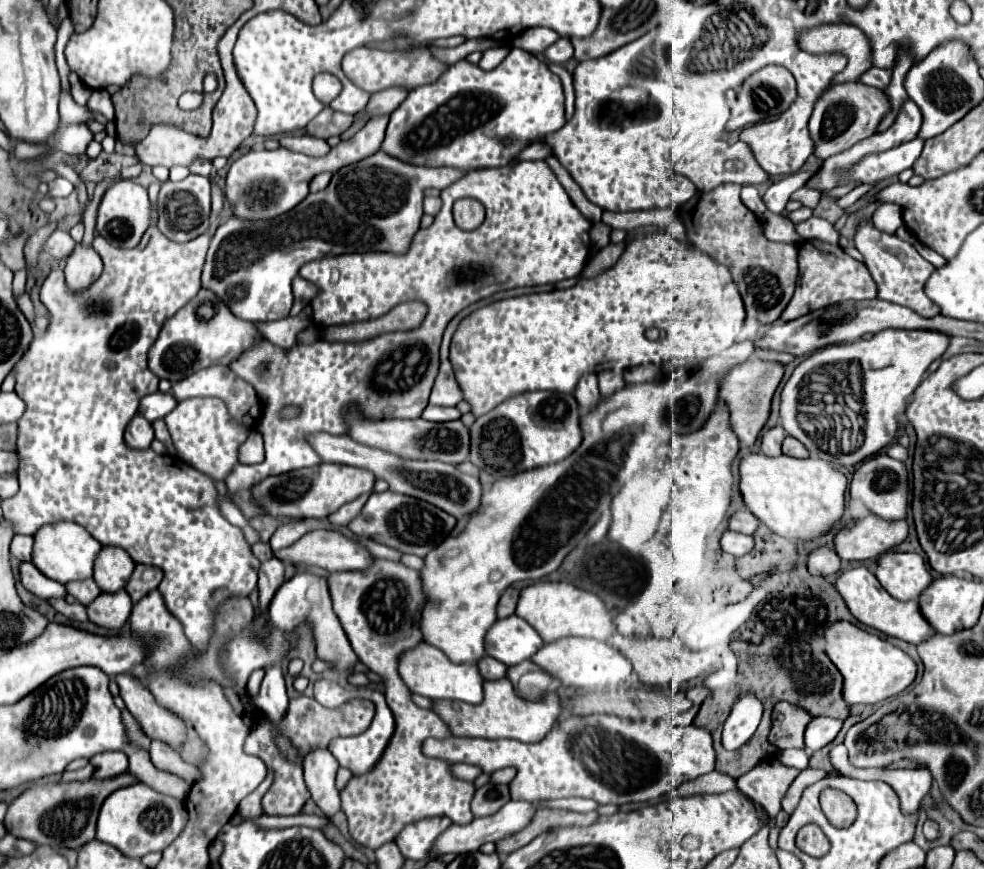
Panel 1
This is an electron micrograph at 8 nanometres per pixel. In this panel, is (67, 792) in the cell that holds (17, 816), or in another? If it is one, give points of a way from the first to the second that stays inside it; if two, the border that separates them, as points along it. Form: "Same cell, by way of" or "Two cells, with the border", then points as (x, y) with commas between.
Same cell, by way of (42, 807)

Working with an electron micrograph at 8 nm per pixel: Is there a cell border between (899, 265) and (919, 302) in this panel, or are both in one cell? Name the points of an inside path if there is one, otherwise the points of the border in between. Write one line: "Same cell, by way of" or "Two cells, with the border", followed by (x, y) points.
Same cell, by way of (900, 288)

